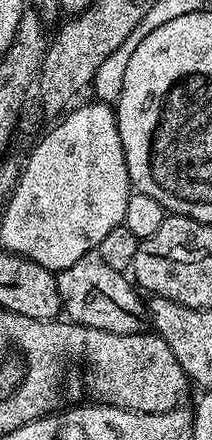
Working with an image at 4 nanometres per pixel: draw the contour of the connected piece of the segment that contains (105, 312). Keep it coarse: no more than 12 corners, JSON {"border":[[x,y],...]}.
{"border":[[95,250],[56,273],[64,315],[146,331],[147,304]]}

